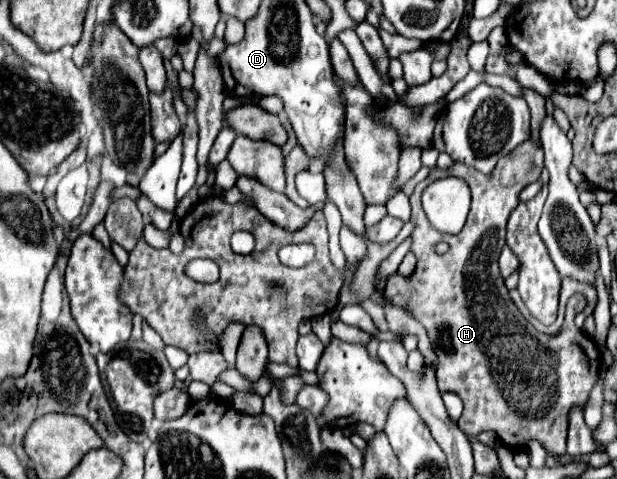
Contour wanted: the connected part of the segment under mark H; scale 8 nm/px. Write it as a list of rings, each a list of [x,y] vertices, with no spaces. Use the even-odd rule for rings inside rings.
[[[528,139],[520,143],[516,149],[512,149],[496,167],[496,171],[490,177],[480,179],[480,173],[464,163],[454,163],[450,169],[450,175],[462,177],[472,191],[472,207],[468,213],[468,221],[462,227],[458,235],[440,235],[432,229],[428,223],[422,205],[420,195],[426,181],[418,183],[410,203],[412,203],[412,223],[414,231],[410,235],[412,247],[410,251],[416,255],[416,271],[410,279],[402,279],[394,275],[388,281],[386,297],[394,301],[396,305],[402,305],[408,309],[428,331],[428,337],[432,341],[432,347],[438,355],[438,389],[440,391],[452,391],[464,401],[464,413],[458,419],[458,427],[472,439],[482,431],[496,431],[498,437],[506,447],[512,447],[512,437],[524,437],[538,439],[544,447],[548,447],[550,455],[564,455],[566,453],[566,435],[568,435],[568,415],[570,411],[580,405],[580,397],[588,397],[600,371],[600,353],[588,335],[584,335],[574,325],[574,315],[584,309],[586,299],[582,295],[574,295],[568,301],[566,307],[566,319],[556,335],[542,335],[538,333],[516,309],[512,303],[508,289],[504,287],[504,279],[500,279],[498,271],[498,257],[502,247],[506,245],[506,221],[510,213],[518,205],[520,191],[538,181],[540,173],[544,169],[544,151],[540,143]],[[446,241],[450,245],[448,253],[436,255],[434,243]]]

